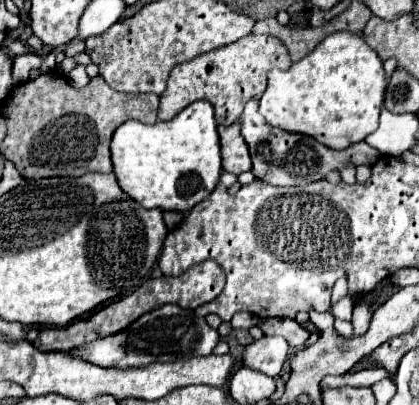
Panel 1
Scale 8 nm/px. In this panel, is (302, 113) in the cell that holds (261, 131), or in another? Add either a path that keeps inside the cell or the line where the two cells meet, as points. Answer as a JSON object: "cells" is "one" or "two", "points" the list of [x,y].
{"cells":"two","points":[[258,99],[259,112],[271,126],[282,128],[287,130],[287,132],[306,134],[318,140],[321,144],[333,148],[333,150],[343,150]]}

